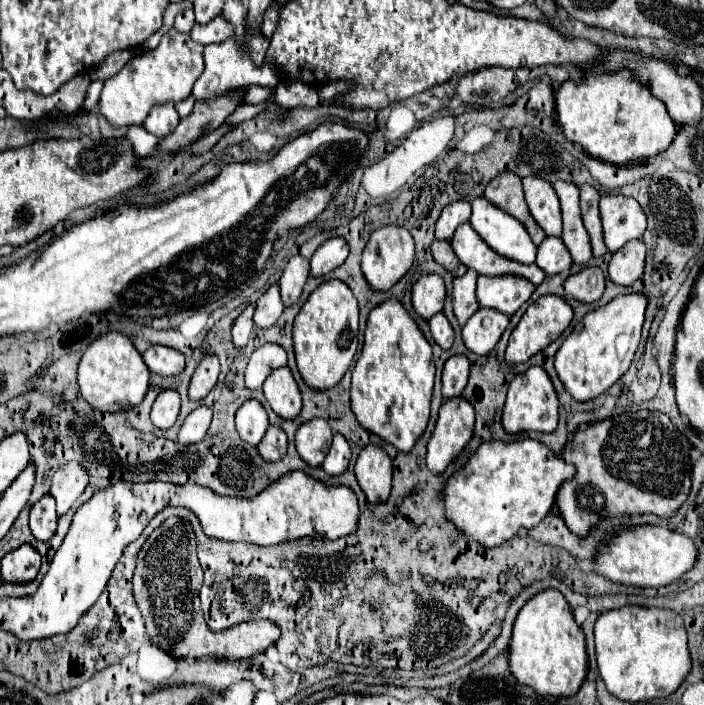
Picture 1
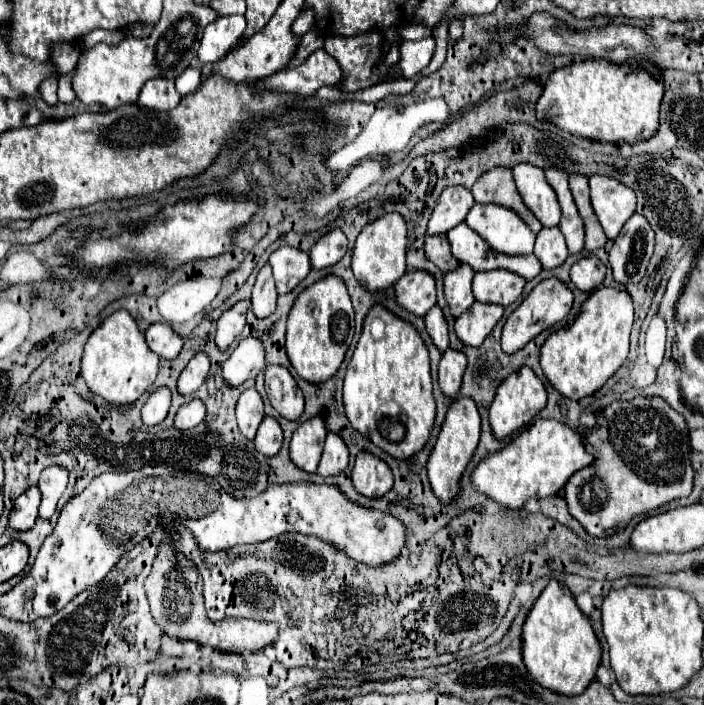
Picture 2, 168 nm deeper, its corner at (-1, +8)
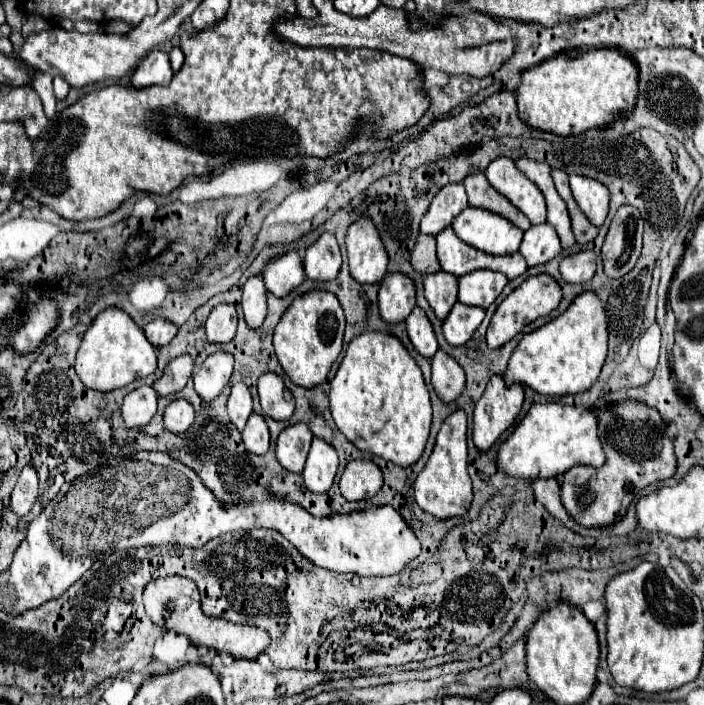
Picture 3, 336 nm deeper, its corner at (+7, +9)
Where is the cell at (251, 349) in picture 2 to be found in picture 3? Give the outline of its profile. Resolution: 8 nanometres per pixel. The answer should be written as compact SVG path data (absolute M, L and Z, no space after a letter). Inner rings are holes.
M215 353L209 355L199 371L195 371L195 391L203 401L215 399L221 389L229 383L229 377L233 373L233 355L229 353Z

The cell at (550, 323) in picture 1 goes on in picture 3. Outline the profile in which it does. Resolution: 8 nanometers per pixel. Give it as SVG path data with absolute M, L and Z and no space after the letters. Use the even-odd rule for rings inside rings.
M535 275L535 277L527 277L515 291L511 291L503 303L497 307L489 329L487 329L487 345L491 349L499 349L501 345L505 345L509 339L513 339L527 323L535 321L537 317L549 315L553 309L557 309L557 305L561 303L561 287L557 285L557 281L551 275Z

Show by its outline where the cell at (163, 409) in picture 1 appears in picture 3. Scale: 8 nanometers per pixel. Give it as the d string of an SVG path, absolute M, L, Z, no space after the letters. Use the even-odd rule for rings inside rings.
M143 385L131 391L123 399L123 407L121 407L125 425L135 427L135 429L147 425L153 419L155 411L157 411L157 393L149 385Z

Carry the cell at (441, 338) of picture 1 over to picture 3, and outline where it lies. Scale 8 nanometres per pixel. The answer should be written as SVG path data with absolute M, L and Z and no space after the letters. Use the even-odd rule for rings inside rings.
M415 307L411 315L405 319L405 325L407 325L409 341L413 343L415 351L423 357L433 357L439 345L437 345L437 339L435 339L435 333L431 329L427 315L419 307Z

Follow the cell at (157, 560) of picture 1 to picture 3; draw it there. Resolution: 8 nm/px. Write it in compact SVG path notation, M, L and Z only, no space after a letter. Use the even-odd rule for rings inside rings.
M175 575L169 579L151 581L143 591L143 601L145 601L147 615L153 619L155 625L175 631L175 633L181 633L181 635L187 635L189 641L195 645L223 651L223 653L229 653L237 659L255 659L257 655L261 655L269 647L269 635L263 629L249 627L249 625L237 625L237 623L229 623L225 619L203 615L201 603L199 603L199 589L187 577Z

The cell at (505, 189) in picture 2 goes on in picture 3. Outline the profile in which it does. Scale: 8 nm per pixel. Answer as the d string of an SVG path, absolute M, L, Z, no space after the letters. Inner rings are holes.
M483 173L467 175L463 185L467 191L469 207L479 207L479 209L487 209L491 213L497 213L497 215L505 217L507 221L511 221L513 225L517 225L521 231L527 231L531 227L529 219L517 207L513 207L503 195L499 195L499 191L495 191L489 185L489 181L485 179Z

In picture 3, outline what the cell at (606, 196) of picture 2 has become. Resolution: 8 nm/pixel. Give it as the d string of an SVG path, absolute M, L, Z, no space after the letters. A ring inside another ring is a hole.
M571 175L569 177L573 197L581 211L587 215L587 219L595 225L601 227L607 211L609 211L609 191L603 187L599 181L583 175Z

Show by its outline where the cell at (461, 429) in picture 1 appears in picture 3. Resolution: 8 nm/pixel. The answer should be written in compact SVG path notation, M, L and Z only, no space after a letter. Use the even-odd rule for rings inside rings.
M457 409L441 425L441 431L437 433L435 449L427 465L419 473L413 489L415 489L415 501L419 503L419 507L425 513L433 515L435 519L463 517L469 511L473 491L471 491L471 477L467 473L467 415L465 411Z

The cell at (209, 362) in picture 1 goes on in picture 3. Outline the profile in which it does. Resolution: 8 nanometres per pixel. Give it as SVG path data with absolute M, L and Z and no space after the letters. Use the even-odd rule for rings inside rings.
M181 355L179 359L173 359L165 367L163 375L153 383L153 389L157 391L159 397L179 393L185 387L187 379L193 375L193 367L195 367L195 363L193 363L193 359L189 355Z

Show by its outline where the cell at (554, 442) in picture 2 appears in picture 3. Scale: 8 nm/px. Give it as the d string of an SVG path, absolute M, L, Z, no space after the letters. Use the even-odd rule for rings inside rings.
M559 401L531 405L523 421L501 445L497 457L497 465L507 475L519 479L557 477L575 465L601 467L603 463L605 463L605 453L597 431L597 415L591 409Z

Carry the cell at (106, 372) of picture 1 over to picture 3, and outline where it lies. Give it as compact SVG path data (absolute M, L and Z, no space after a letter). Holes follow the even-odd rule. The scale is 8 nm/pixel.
M109 307L97 315L97 319L87 329L83 343L77 351L75 371L79 379L89 389L113 391L121 389L137 379L151 375L157 369L157 349L147 341L141 327L121 309Z

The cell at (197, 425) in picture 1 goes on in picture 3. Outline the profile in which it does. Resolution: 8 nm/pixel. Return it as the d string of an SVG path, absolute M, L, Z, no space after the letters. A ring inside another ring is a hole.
M175 399L165 407L165 429L175 435L185 433L191 427L193 419L195 419L193 407L185 399Z

